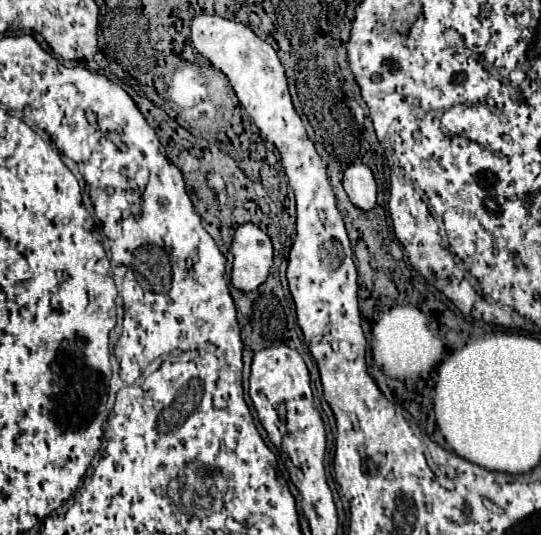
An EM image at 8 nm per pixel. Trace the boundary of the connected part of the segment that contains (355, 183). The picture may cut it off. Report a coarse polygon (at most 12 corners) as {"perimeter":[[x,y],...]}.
{"perimeter":[[365,164],[343,172],[349,200],[371,210],[377,200],[373,172]]}

